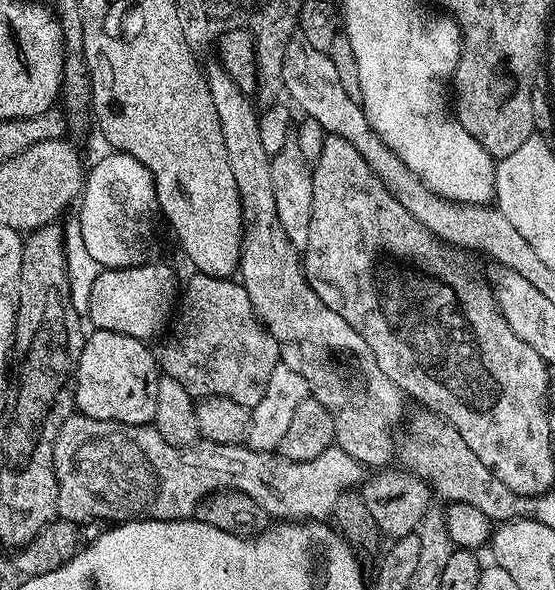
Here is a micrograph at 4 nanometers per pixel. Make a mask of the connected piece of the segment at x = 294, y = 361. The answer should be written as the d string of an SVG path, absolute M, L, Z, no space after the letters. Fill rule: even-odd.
M211 59L206 63L205 72L209 83L209 95L213 95L213 107L217 107L217 119L221 119L221 135L225 143L225 151L229 155L229 163L233 167L233 179L237 179L237 191L243 208L243 248L239 254L237 266L238 276L249 295L249 299L255 308L255 316L259 318L264 329L273 335L273 339L279 345L279 356L282 364L293 367L301 375L305 375L310 396L316 397L329 411L333 419L333 431L335 432L334 444L344 449L346 453L353 455L364 467L370 465L387 465L391 456L396 456L397 441L395 445L395 424L402 422L404 394L377 367L377 359L373 351L369 351L369 343L337 315L311 289L307 277L303 273L303 262L300 250L289 243L289 235L285 235L285 227L281 227L281 219L277 217L277 202L273 199L273 175L271 174L272 154L261 147L261 131L259 130L259 113L253 106L253 101L248 94L233 83L230 75L223 70L218 60ZM335 357L348 357L351 360L351 370L347 377L339 370L339 361Z

